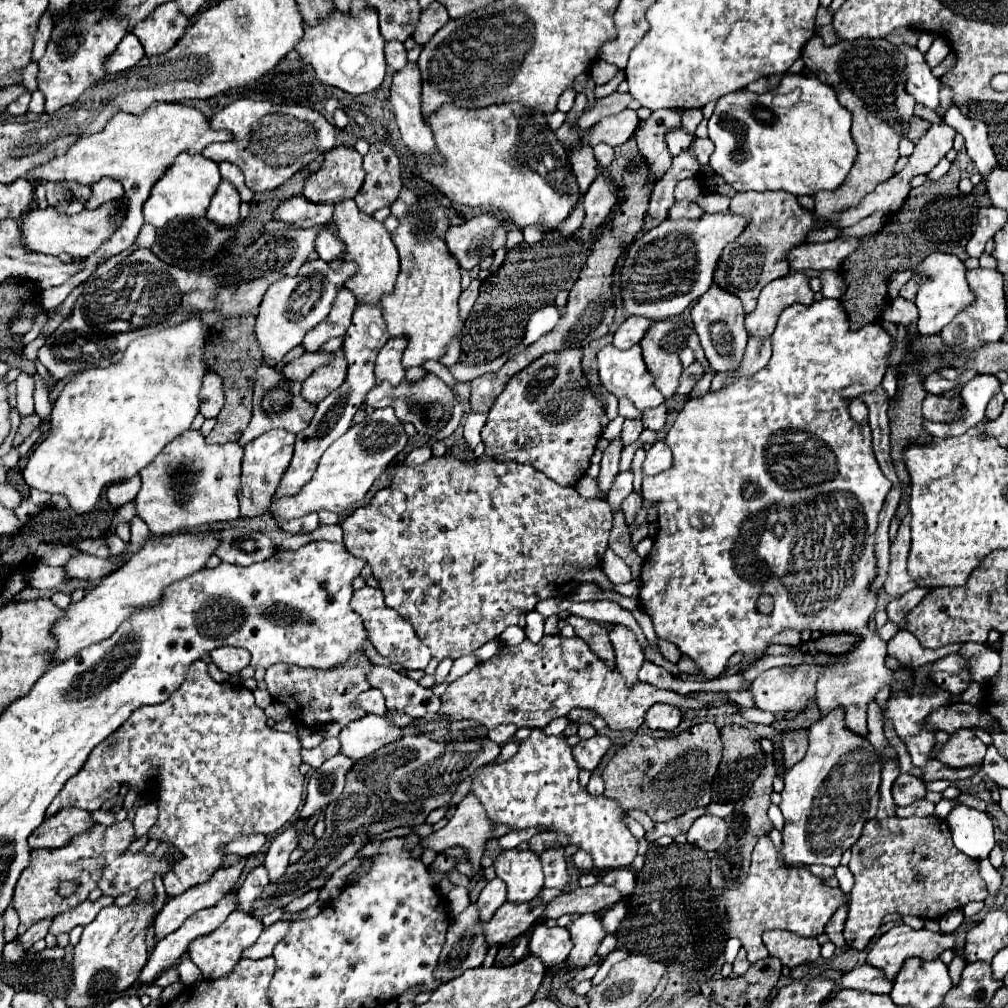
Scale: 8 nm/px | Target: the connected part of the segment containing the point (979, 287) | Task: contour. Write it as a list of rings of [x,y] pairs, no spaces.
[[[975,268],[967,270],[967,282],[971,292],[975,294],[975,302],[963,308],[943,330],[941,336],[951,346],[969,346],[969,350],[975,350],[981,346],[981,342],[995,342],[1001,340],[1007,328],[1007,314],[1005,314],[1005,292],[1003,292],[1003,276],[999,270],[985,270]]]

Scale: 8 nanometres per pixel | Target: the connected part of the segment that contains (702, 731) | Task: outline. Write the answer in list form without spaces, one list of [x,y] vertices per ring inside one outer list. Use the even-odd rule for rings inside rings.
[[[697,724],[677,736],[661,740],[645,734],[635,736],[615,752],[603,770],[605,796],[617,800],[625,812],[633,808],[647,812],[655,824],[677,818],[691,808],[711,802],[711,782],[721,762],[721,750],[723,744],[715,724]]]

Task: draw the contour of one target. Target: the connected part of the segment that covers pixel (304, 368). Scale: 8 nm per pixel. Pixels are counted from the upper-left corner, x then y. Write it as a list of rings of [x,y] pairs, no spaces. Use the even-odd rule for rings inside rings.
[[[305,352],[301,358],[283,366],[281,374],[285,374],[287,378],[293,378],[297,382],[303,382],[317,366],[327,366],[333,362],[333,358],[335,358],[333,352]]]

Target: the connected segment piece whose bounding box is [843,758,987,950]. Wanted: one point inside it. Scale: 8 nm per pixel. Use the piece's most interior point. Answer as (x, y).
(908, 865)

